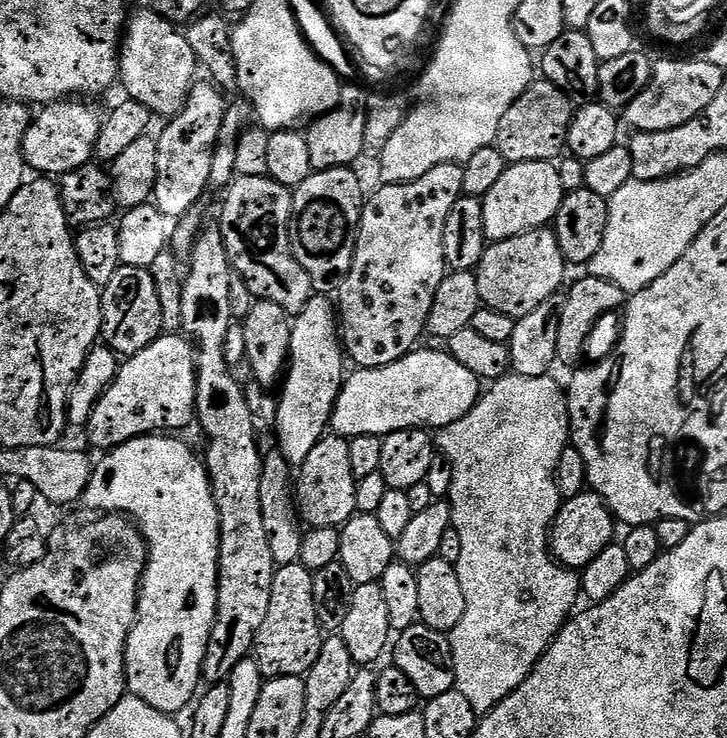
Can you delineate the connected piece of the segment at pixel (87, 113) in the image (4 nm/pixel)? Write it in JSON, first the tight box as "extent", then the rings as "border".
{"extent":[24,102,102,178],"border":[[[60,102],[47,105],[41,116],[37,115],[28,127],[24,139],[24,162],[36,174],[59,178],[67,172],[78,170],[84,164],[93,163],[102,127],[102,116],[88,102]]]}

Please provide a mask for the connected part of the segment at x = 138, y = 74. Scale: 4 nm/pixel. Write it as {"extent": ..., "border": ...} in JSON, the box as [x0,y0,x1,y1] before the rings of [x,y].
{"extent":[119,6,198,118],"border":[[[147,6],[129,15],[124,39],[120,45],[119,83],[124,83],[127,99],[136,100],[152,111],[153,117],[173,118],[188,102],[192,85],[197,83],[198,61],[185,33],[165,16]]]}

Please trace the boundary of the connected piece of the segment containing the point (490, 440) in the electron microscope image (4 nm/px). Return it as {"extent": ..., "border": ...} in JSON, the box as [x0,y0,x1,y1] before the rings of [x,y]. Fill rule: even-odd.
{"extent":[434,374,582,714],"border":[[[509,374],[503,379],[495,381],[492,388],[481,395],[479,402],[458,422],[439,429],[434,436],[434,444],[439,455],[453,466],[454,480],[450,493],[452,505],[452,527],[458,530],[458,538],[462,538],[462,558],[458,558],[456,573],[458,582],[462,582],[462,591],[466,594],[466,614],[462,614],[462,622],[458,622],[456,629],[450,633],[452,649],[454,650],[454,670],[456,671],[456,688],[466,694],[470,706],[474,706],[477,714],[487,714],[496,708],[519,688],[528,675],[536,668],[536,663],[544,657],[548,647],[556,641],[556,635],[564,629],[573,615],[572,607],[582,596],[582,580],[573,569],[564,567],[552,555],[550,537],[552,524],[556,521],[556,515],[560,512],[562,497],[556,485],[556,471],[562,454],[570,446],[570,421],[568,418],[568,398],[565,389],[558,381],[552,380],[551,375],[539,376],[538,378],[526,378]]]}

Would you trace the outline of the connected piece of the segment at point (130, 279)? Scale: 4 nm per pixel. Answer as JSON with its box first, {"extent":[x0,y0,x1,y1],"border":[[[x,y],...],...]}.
{"extent":[100,267,163,358],"border":[[[120,267],[118,274],[106,285],[100,294],[102,326],[100,334],[103,343],[116,353],[127,358],[146,350],[163,333],[162,307],[158,289],[151,271],[147,268]]]}

